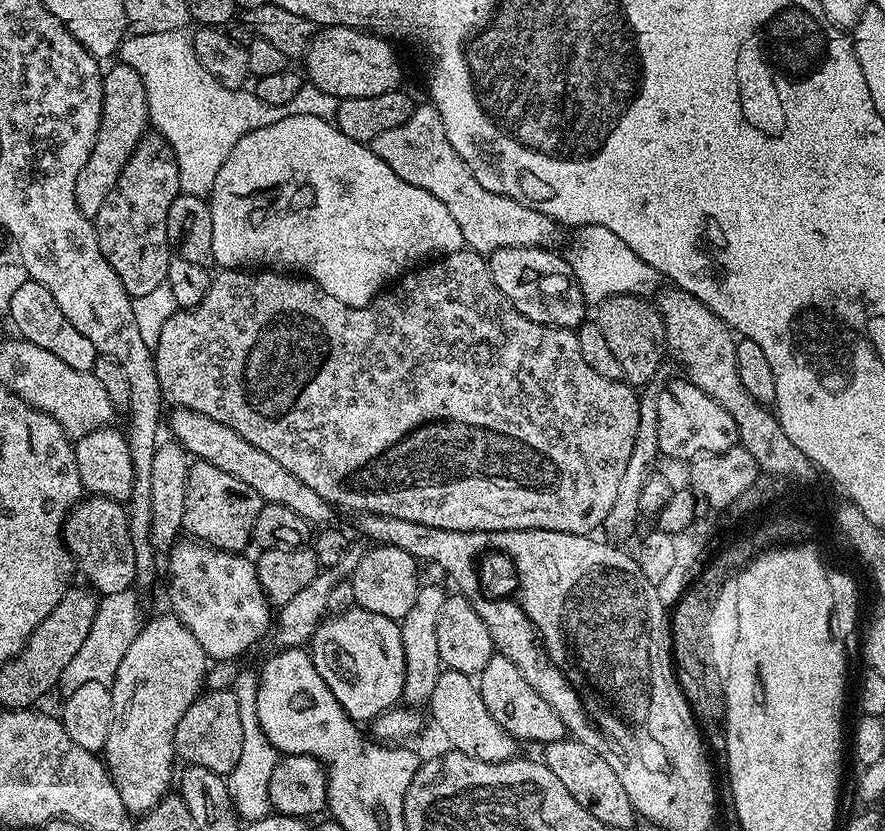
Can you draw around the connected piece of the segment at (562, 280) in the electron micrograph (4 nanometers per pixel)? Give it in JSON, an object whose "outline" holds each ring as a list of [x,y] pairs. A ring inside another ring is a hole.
{"outline":[[[514,246],[491,253],[487,257],[487,262],[498,290],[502,290],[504,297],[526,318],[530,318],[539,324],[548,324],[551,328],[570,328],[573,330],[585,323],[584,308],[586,309],[586,301],[584,295],[572,273],[572,265],[561,253],[559,256],[556,250]]]}

